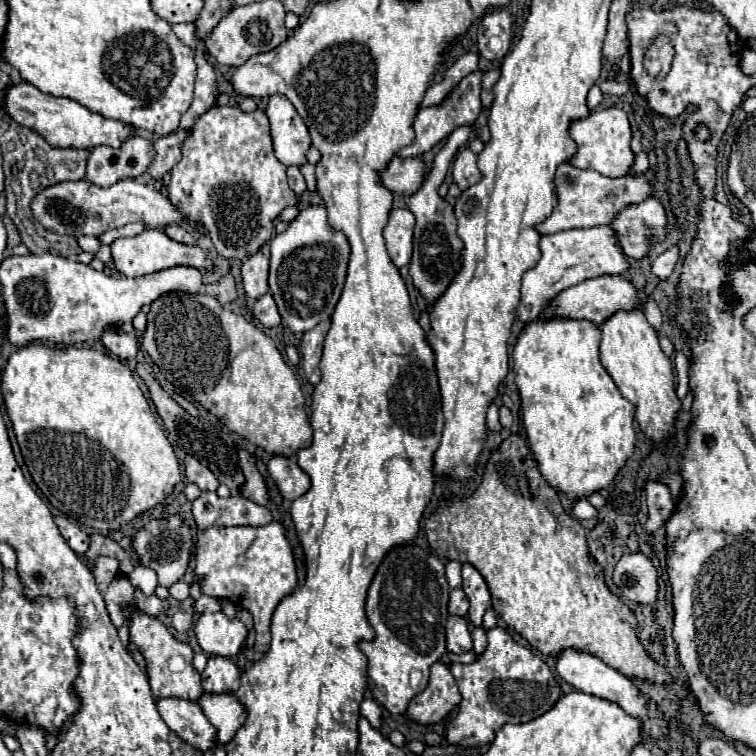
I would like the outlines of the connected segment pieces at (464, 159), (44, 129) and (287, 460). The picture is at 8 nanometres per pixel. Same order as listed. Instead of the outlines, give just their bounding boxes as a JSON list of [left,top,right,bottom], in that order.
[[451,147,481,191],[3,81,133,149],[267,455,311,501]]

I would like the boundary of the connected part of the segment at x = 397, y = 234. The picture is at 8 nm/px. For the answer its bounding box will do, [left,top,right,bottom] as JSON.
[383,209,415,267]

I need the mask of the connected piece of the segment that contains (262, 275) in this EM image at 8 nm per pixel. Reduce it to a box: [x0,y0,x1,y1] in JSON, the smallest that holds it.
[241,251,269,299]

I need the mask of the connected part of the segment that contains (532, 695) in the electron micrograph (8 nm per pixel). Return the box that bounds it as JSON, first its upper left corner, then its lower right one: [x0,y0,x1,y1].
[447,627,561,747]

